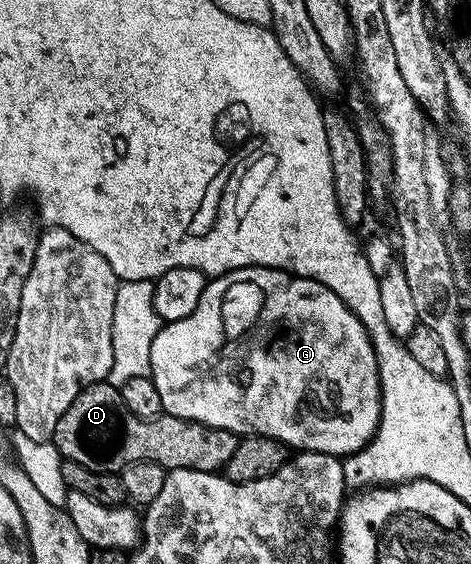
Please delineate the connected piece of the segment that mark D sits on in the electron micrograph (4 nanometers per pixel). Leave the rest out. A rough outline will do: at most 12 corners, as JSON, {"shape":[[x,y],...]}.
{"shape":[[107,380],[58,419],[63,460],[220,473],[241,438],[181,417],[139,417]]}

